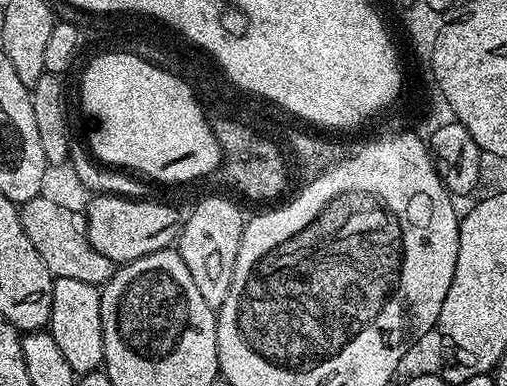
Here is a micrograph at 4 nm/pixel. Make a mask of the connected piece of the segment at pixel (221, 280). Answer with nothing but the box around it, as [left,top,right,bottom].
[175,195,247,308]

